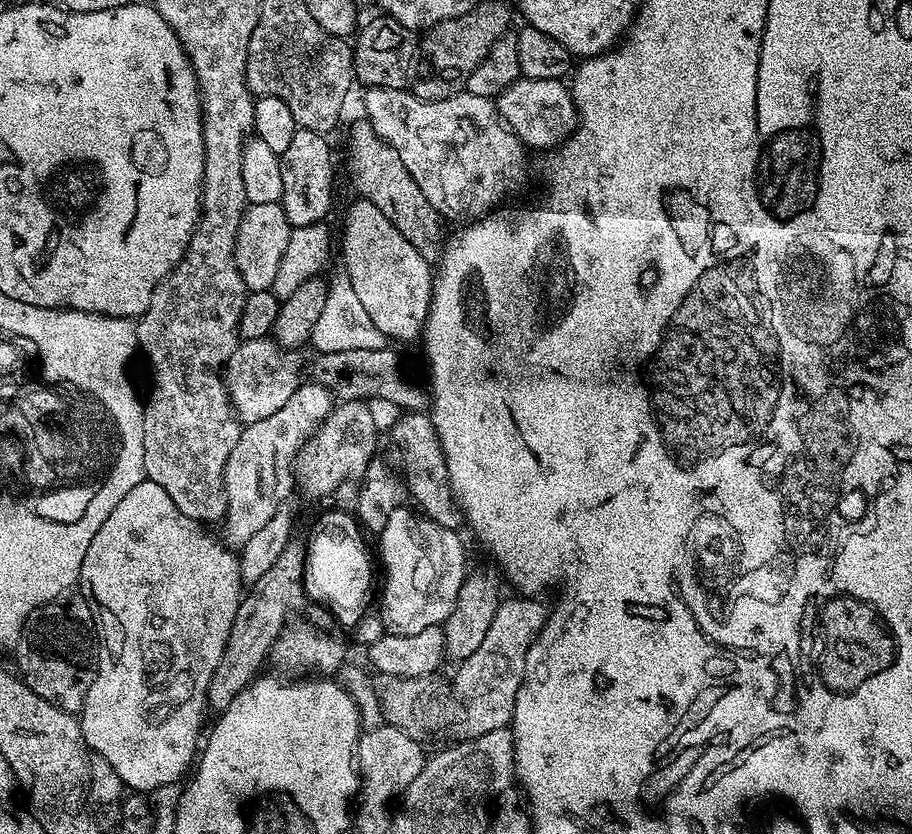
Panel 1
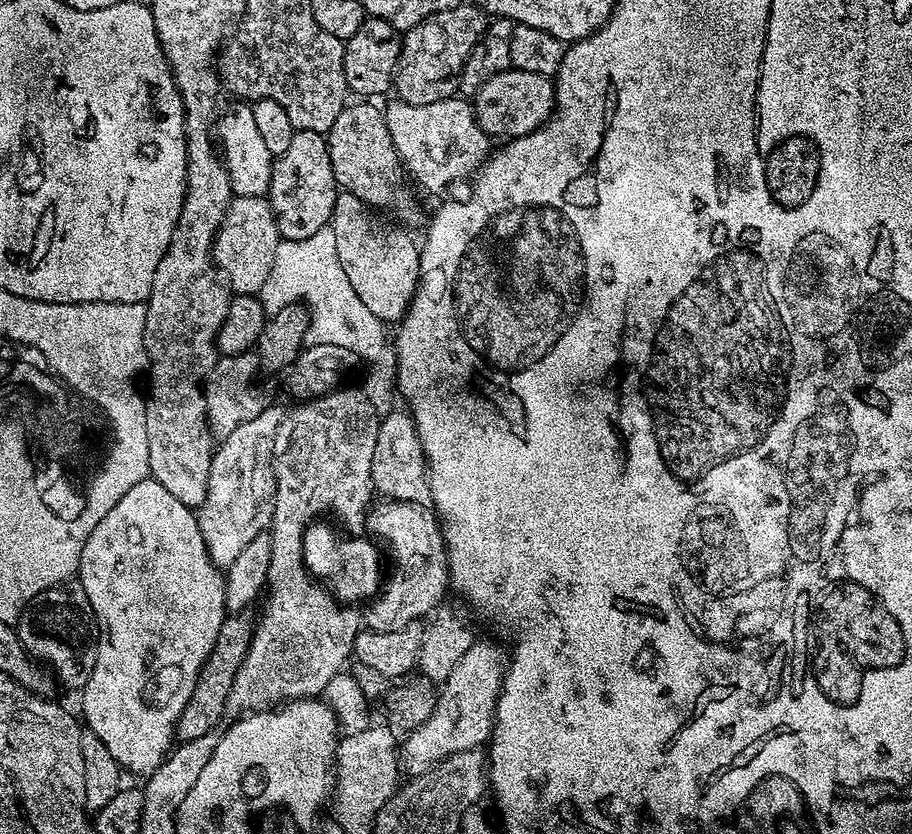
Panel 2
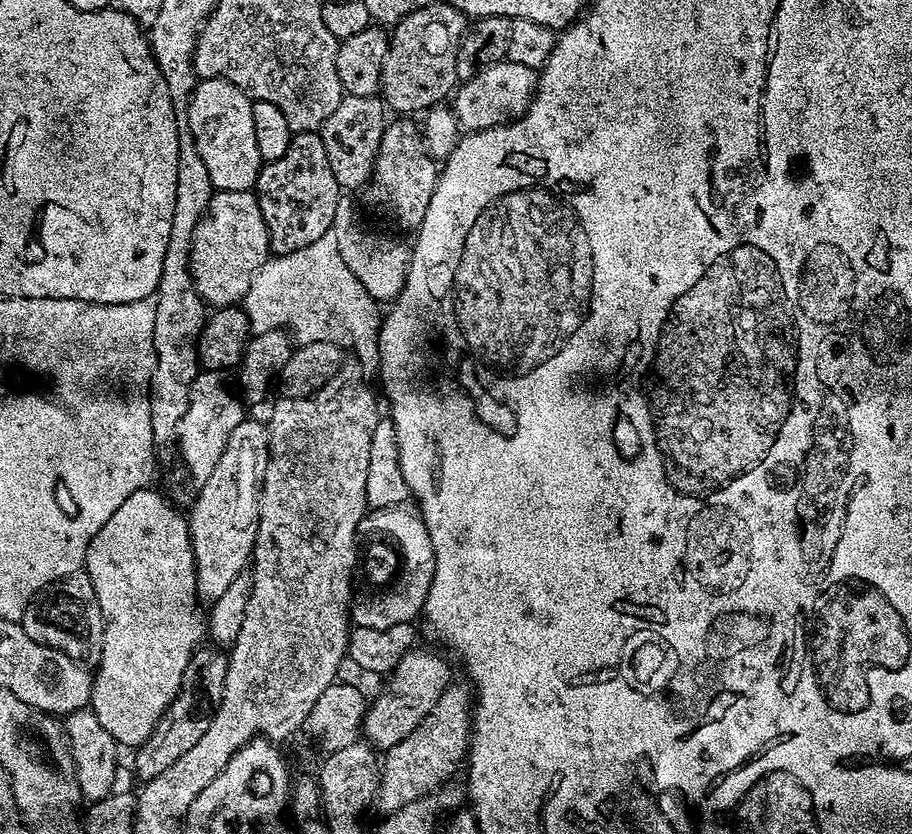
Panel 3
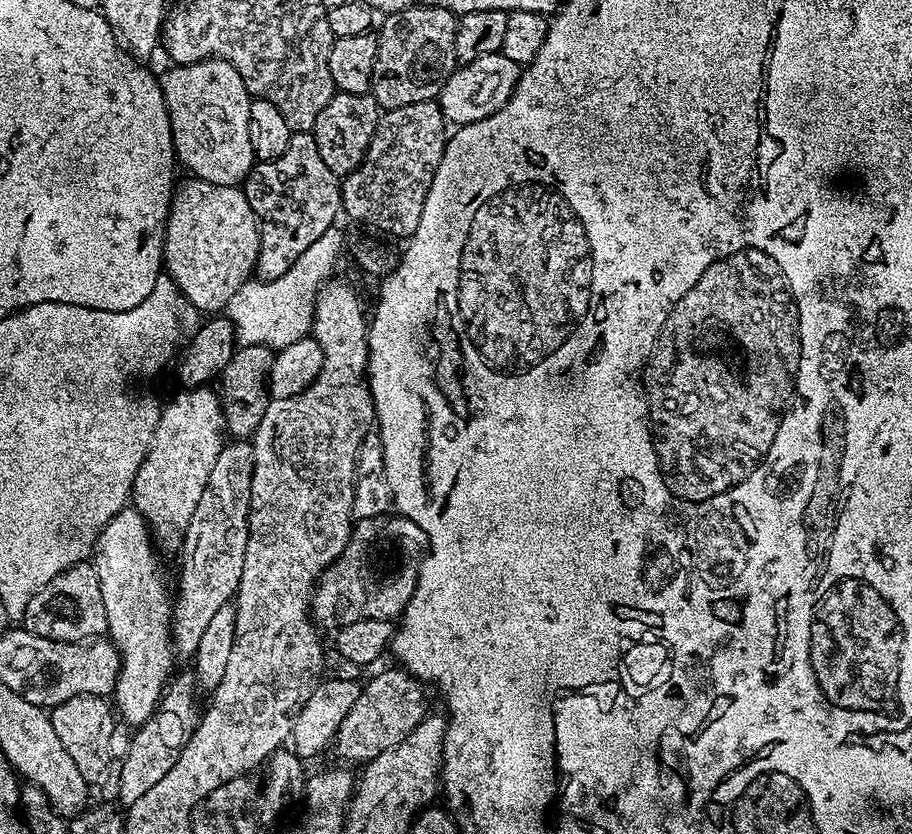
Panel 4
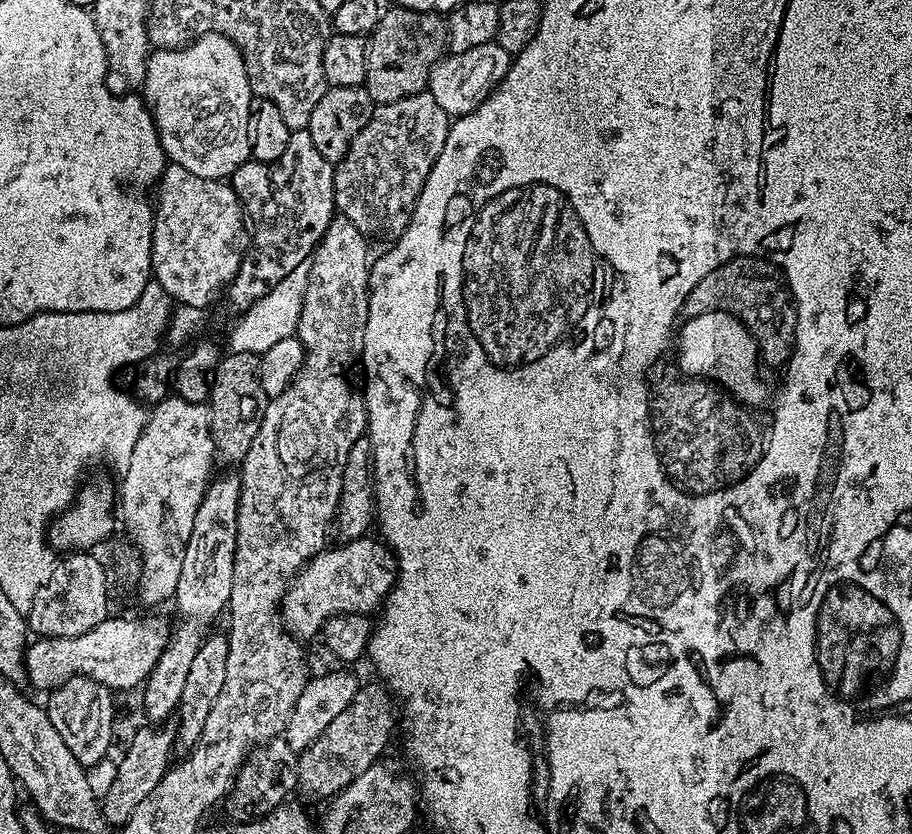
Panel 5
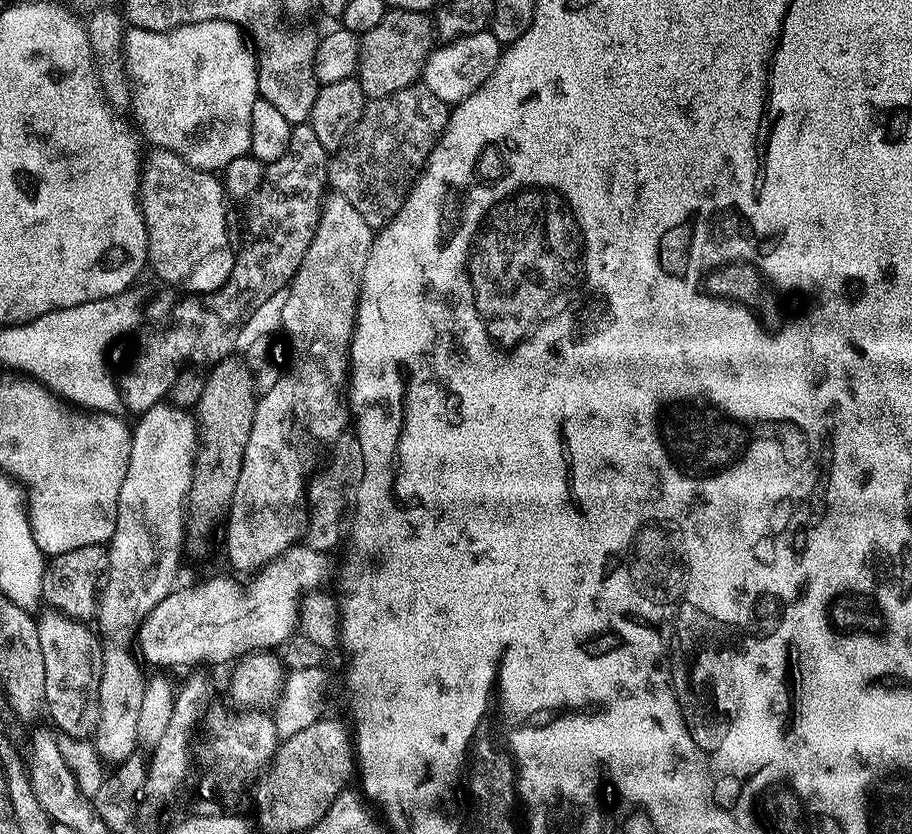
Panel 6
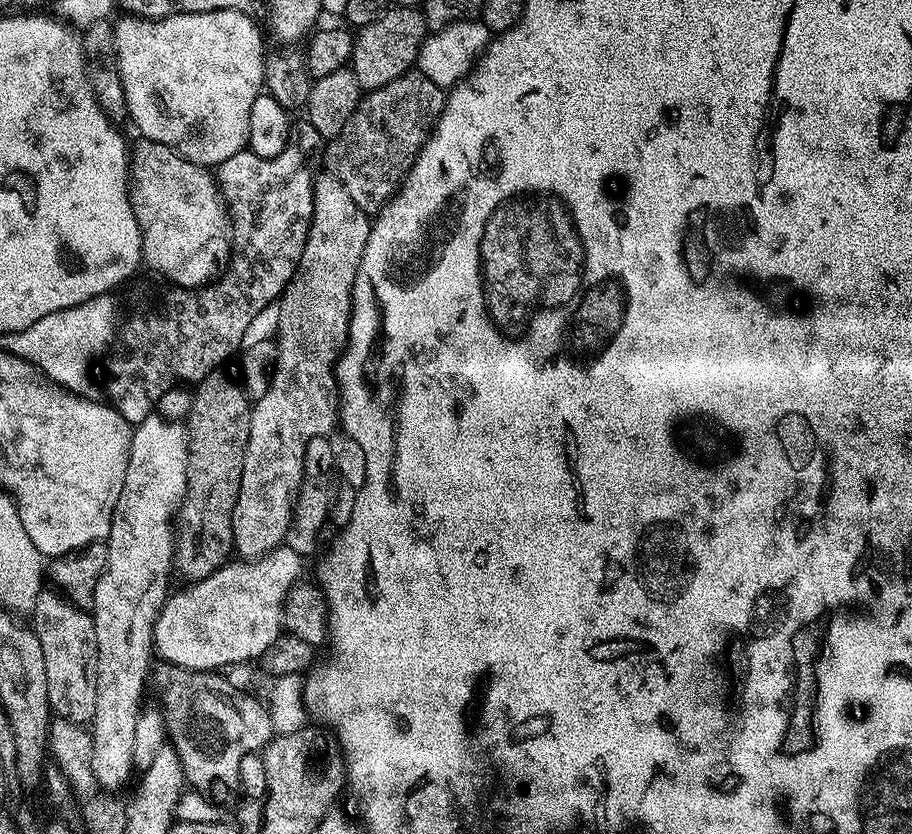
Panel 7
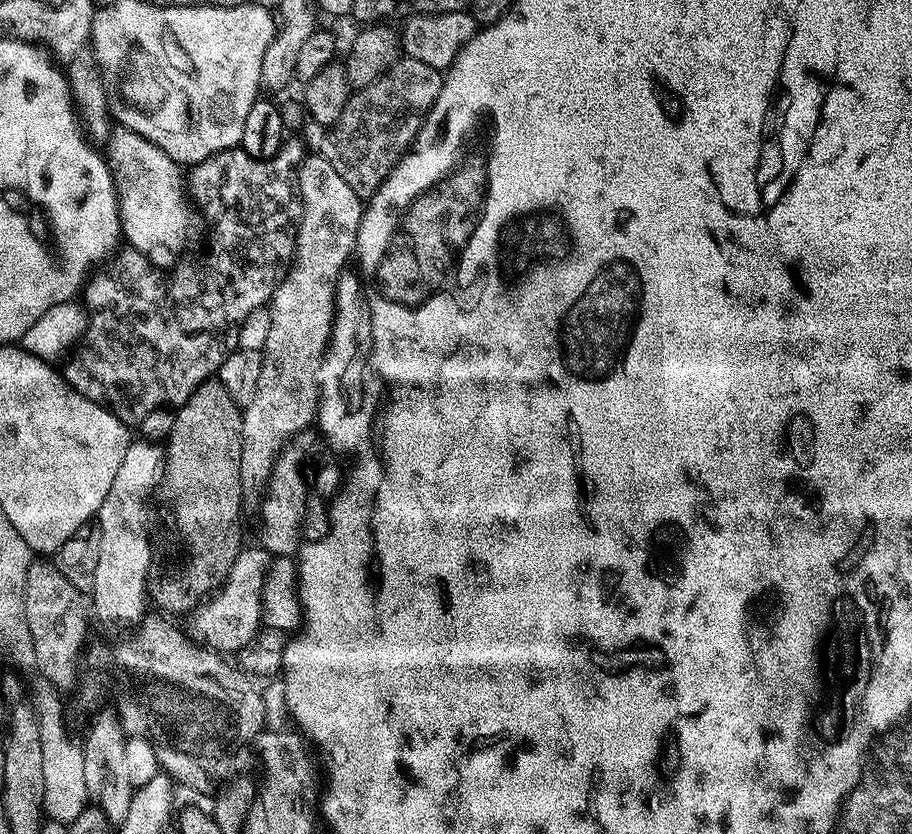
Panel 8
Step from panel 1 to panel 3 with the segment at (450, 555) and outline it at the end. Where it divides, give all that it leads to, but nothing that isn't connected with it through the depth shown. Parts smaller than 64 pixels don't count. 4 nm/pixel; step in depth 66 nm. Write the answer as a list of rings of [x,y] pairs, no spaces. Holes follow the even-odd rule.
[[[407,507],[373,508],[360,523],[360,532],[385,532],[398,545],[402,553],[402,563],[396,577],[379,590],[370,590],[365,596],[357,595],[350,605],[350,620],[355,627],[370,630],[390,630],[390,626],[412,624],[423,613],[426,594],[430,594],[430,582],[434,578],[436,559],[430,534],[424,519],[415,511],[407,512]]]

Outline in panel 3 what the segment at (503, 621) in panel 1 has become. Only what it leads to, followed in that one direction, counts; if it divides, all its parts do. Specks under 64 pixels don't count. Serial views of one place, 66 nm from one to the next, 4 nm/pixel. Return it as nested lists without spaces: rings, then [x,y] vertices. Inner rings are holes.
[[[459,682],[449,684],[447,690],[442,694],[442,698],[438,698],[438,702],[434,702],[434,710],[430,710],[430,714],[426,714],[426,718],[422,718],[422,722],[418,722],[416,729],[410,734],[406,734],[406,738],[402,738],[402,742],[398,742],[383,753],[380,766],[380,787],[376,789],[374,801],[375,807],[381,808],[381,813],[397,812],[402,806],[406,806],[406,802],[414,802],[420,796],[425,796],[426,793],[439,788],[449,778],[455,777],[452,775],[455,774],[456,767],[459,764],[461,767],[462,761],[467,757],[472,738],[474,696],[469,685],[464,684],[459,684]]]

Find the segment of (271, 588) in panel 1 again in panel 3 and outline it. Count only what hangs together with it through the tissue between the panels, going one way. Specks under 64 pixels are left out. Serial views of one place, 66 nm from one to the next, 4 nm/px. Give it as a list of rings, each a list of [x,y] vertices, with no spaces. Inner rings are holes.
[[[201,646],[192,653],[192,661],[182,674],[178,694],[162,714],[150,738],[146,738],[146,742],[135,749],[136,772],[141,776],[141,781],[153,780],[158,774],[162,774],[162,770],[174,766],[174,762],[178,762],[178,758],[182,758],[182,754],[186,754],[186,750],[194,747],[198,743],[198,738],[206,734],[214,711],[213,694],[219,694],[224,688],[227,669],[227,655],[215,647]]]

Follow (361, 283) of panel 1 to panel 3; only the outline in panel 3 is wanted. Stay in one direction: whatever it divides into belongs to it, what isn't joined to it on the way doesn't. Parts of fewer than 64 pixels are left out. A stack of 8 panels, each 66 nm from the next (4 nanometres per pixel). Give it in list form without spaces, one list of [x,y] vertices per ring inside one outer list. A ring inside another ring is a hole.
[[[348,198],[338,202],[338,210],[334,210],[332,233],[338,237],[338,250],[342,254],[342,262],[350,266],[350,274],[366,286],[366,290],[377,302],[395,301],[402,290],[404,279],[408,273],[410,252],[403,248],[392,236],[383,236],[380,232],[368,232],[368,224],[360,217],[356,204]]]

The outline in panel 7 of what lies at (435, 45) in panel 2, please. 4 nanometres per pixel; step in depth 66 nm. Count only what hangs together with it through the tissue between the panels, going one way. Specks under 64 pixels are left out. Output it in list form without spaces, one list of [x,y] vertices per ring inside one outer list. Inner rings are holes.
[[[390,6],[386,10],[386,14],[382,14],[382,18],[378,18],[378,22],[370,22],[370,26],[359,29],[355,33],[352,42],[350,67],[354,78],[358,78],[358,86],[361,90],[364,92],[373,92],[390,82],[394,82],[402,74],[413,71],[414,65],[417,63],[420,55],[420,47],[424,45],[425,35],[426,25],[424,14],[419,7],[401,8],[399,6]]]

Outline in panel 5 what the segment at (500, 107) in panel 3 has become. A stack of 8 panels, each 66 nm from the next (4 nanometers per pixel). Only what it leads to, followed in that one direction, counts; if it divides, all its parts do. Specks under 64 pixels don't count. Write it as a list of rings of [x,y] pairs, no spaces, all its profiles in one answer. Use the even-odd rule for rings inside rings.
[[[498,43],[474,46],[465,52],[453,52],[445,55],[432,67],[428,79],[427,91],[431,92],[434,102],[446,110],[449,118],[470,114],[483,100],[487,100],[496,87],[506,78],[510,70],[513,53],[502,50]]]

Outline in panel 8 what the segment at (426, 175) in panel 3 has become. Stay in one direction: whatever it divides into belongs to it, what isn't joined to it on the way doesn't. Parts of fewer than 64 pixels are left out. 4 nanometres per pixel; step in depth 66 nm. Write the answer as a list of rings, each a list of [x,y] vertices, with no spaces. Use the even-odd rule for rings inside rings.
[[[401,55],[378,79],[370,82],[370,86],[355,89],[348,97],[342,118],[323,133],[319,155],[334,166],[354,194],[367,200],[411,149],[443,85],[441,69],[426,66],[426,62],[418,62],[418,58]]]

